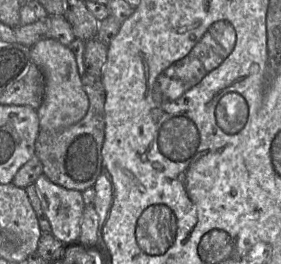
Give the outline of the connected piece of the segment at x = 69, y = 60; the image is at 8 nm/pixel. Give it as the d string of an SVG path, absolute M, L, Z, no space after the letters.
M43 39L30 48L31 61L45 77L43 102L36 110L40 128L62 130L80 121L87 113L89 100L83 89L74 53L54 39Z

